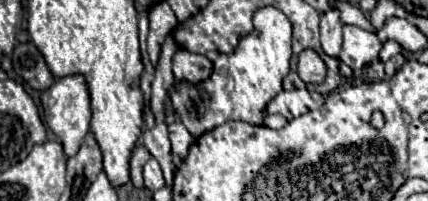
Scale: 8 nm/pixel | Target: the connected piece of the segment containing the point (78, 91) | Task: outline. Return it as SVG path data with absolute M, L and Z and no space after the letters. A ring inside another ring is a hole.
M72 74L58 78L44 94L42 94L42 108L44 108L44 118L50 130L60 138L66 156L74 156L90 128L90 118L92 118L92 106L90 106L90 90L88 82L82 74Z

